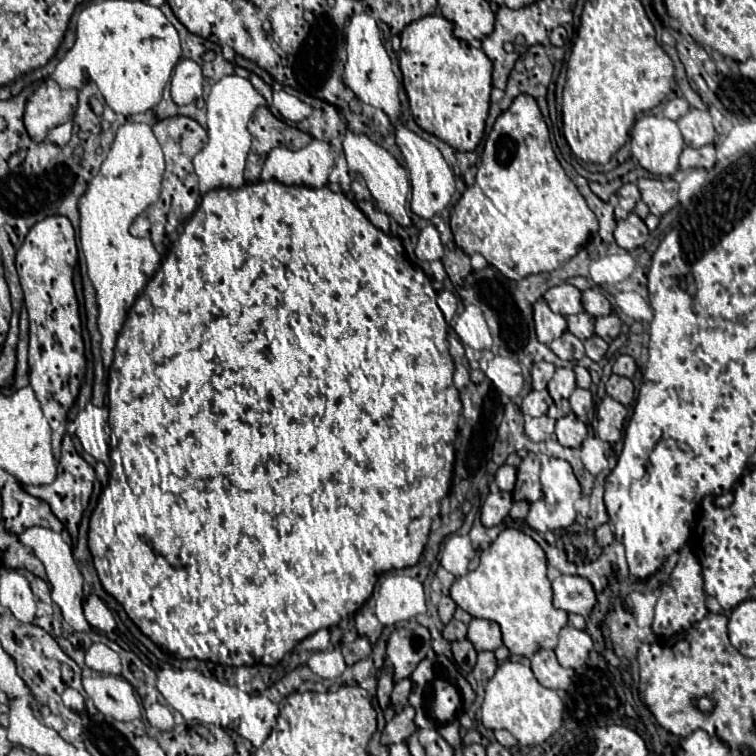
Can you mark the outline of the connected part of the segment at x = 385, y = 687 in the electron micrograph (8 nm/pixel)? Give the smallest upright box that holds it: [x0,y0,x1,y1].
[377,673,393,709]

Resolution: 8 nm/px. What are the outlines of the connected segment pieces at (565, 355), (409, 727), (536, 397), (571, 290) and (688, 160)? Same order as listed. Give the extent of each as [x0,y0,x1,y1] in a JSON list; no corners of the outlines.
[[551,331,585,361],[381,705,417,745],[521,391,553,417],[543,283,583,315],[679,145,715,169]]

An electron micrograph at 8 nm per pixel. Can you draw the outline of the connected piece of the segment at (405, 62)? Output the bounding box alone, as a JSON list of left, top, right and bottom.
[399,15,493,151]

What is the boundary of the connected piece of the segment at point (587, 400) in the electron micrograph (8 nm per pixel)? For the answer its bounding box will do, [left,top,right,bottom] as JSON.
[569,389,593,419]

